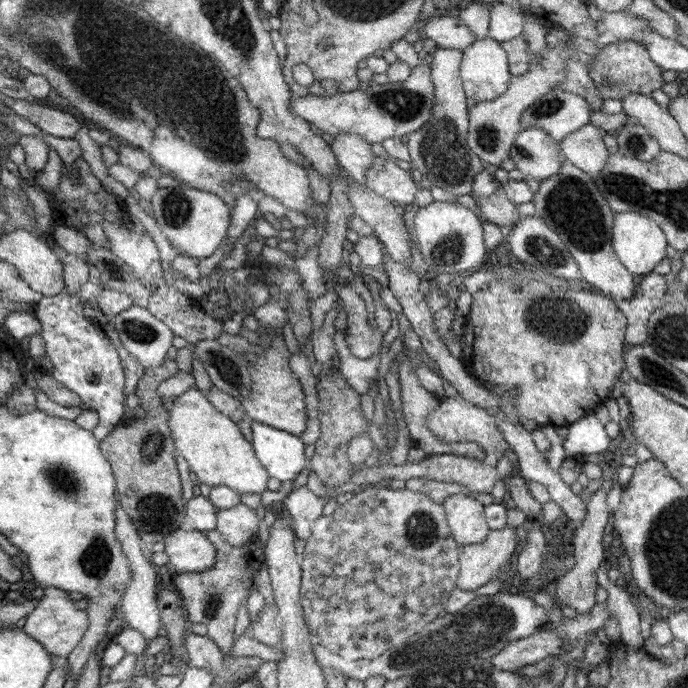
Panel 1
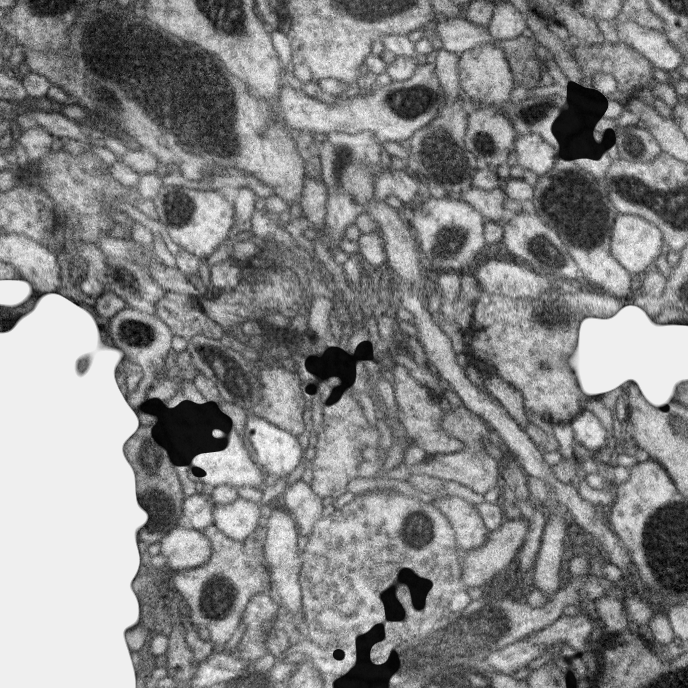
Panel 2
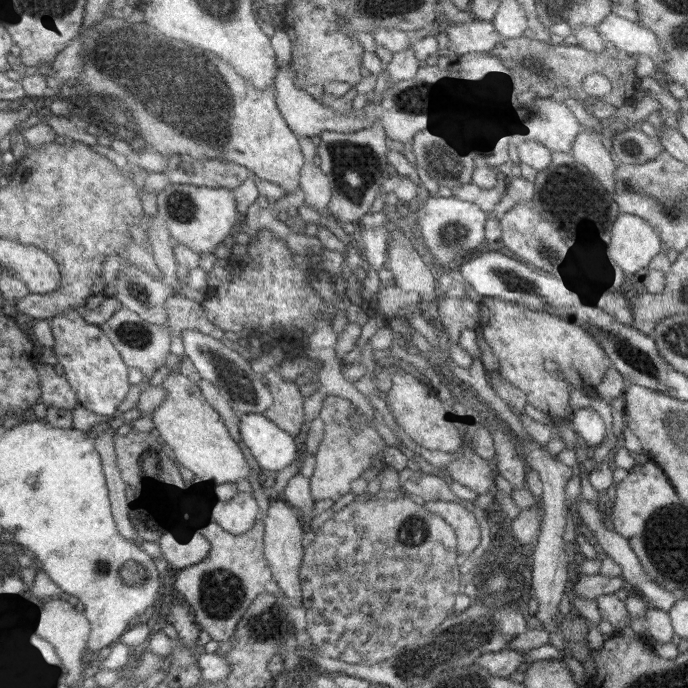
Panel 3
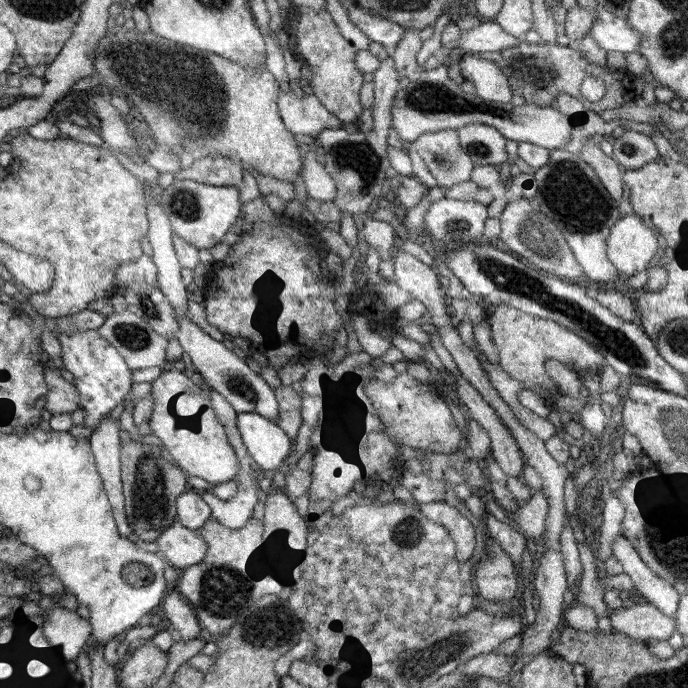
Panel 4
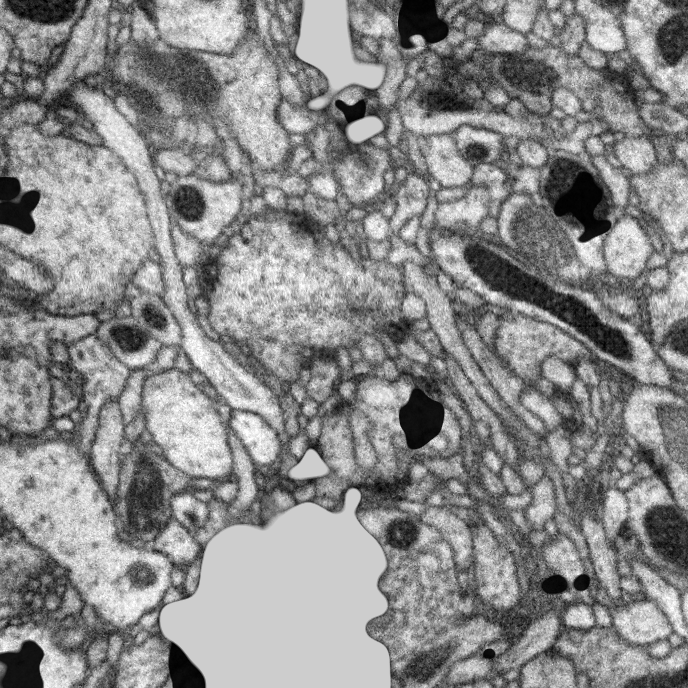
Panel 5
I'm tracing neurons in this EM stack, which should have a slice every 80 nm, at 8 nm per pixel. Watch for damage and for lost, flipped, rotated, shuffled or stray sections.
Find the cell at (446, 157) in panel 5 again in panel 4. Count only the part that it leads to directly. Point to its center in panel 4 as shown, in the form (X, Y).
(441, 153)

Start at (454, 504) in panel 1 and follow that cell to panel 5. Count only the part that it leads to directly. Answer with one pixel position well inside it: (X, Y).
(456, 533)

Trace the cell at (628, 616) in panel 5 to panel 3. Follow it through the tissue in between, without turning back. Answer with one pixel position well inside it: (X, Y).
(657, 624)

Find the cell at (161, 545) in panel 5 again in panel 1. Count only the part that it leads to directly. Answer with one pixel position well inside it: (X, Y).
(188, 551)

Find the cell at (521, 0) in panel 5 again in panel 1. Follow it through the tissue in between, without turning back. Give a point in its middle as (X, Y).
(504, 25)

